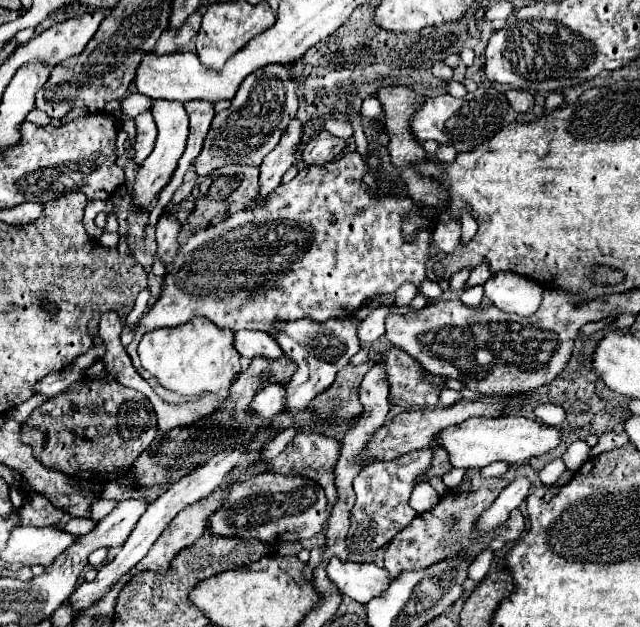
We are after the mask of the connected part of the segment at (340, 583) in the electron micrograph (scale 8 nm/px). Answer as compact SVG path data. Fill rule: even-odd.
M335 557L327 563L327 577L341 593L359 603L367 603L381 595L381 591L391 583L387 571L373 563L353 563Z

